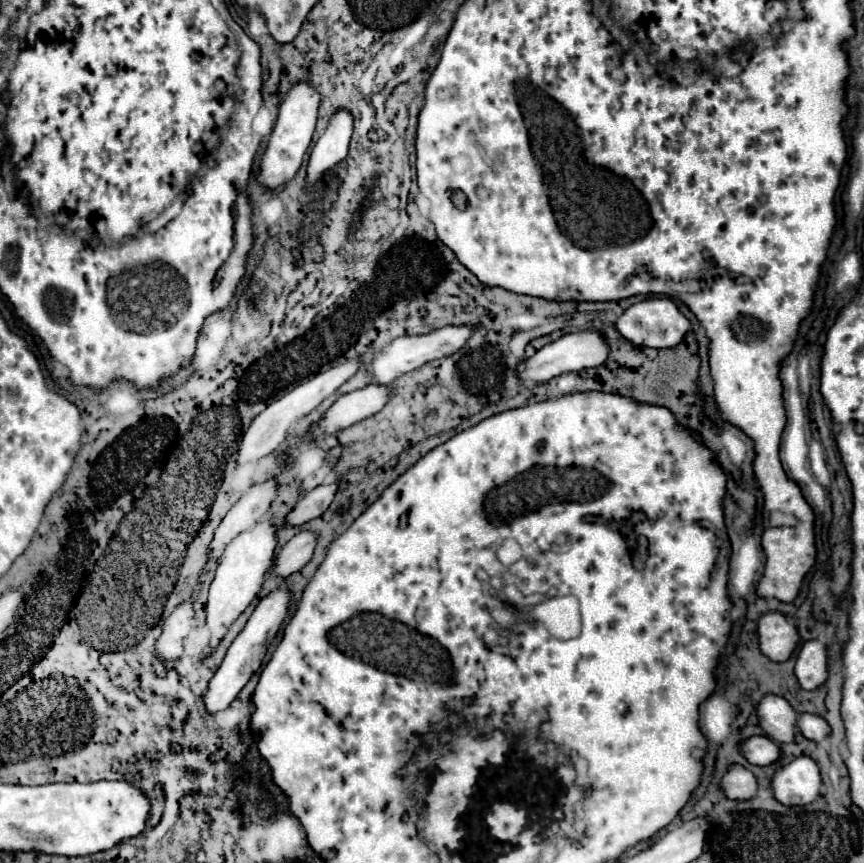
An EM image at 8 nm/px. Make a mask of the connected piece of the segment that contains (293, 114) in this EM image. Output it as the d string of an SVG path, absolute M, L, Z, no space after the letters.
M297 83L287 93L285 101L279 107L279 117L275 123L275 129L271 133L271 139L267 143L267 149L259 161L259 183L269 187L271 191L279 191L285 187L295 173L299 171L303 157L307 153L307 147L311 143L315 121L317 121L317 109L319 109L319 93L311 83Z

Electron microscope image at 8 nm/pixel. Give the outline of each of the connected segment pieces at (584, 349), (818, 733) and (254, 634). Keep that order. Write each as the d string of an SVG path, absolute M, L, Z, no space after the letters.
M597 331L569 333L569 335L563 335L561 339L545 345L533 357L517 363L517 375L523 383L545 383L545 381L549 381L561 373L581 371L581 369L603 365L607 359L607 353L609 353L609 345L601 333L597 333Z
M801 713L795 721L795 727L803 737L807 737L811 741L823 741L831 731L823 717L811 715L811 713Z
M283 583L279 589L275 589L273 593L269 593L267 597L263 597L259 601L259 605L255 607L253 615L249 617L245 629L237 635L237 639L229 647L229 651L227 651L221 667L217 669L215 677L209 683L207 693L203 695L203 703L205 703L205 707L207 707L209 713L223 711L237 697L237 693L245 687L245 683L251 679L251 675L259 671L269 643L275 639L275 635L279 633L283 621L289 615L289 603L291 603L291 599L293 599L293 591L287 587L287 583Z

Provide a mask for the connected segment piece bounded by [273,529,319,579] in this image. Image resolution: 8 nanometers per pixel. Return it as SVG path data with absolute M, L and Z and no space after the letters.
M305 529L301 533L297 533L275 557L275 567L273 573L281 579L287 579L289 575L293 575L295 571L299 571L311 557L315 551L319 535L313 533L311 529Z

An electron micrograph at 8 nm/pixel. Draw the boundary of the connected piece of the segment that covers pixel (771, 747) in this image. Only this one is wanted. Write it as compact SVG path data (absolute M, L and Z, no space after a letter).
M749 737L739 745L739 749L753 765L771 765L779 759L779 747L769 737Z

